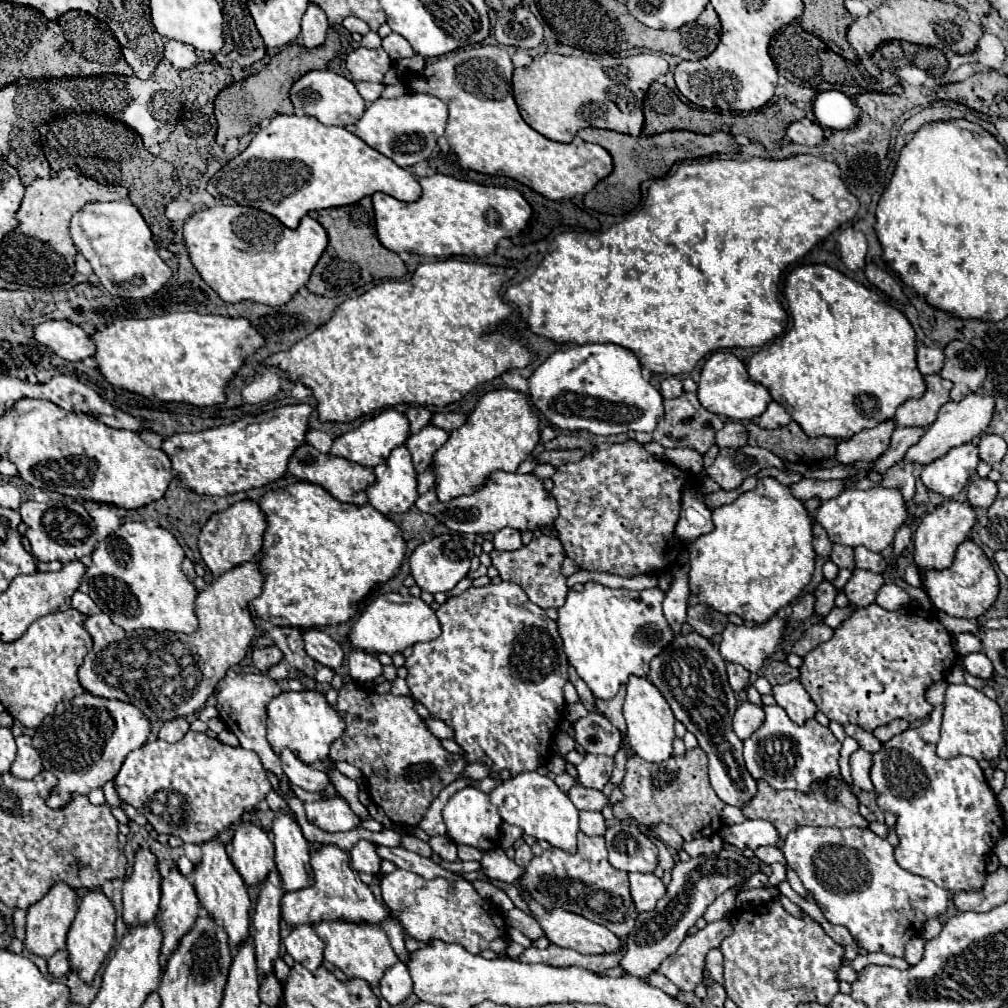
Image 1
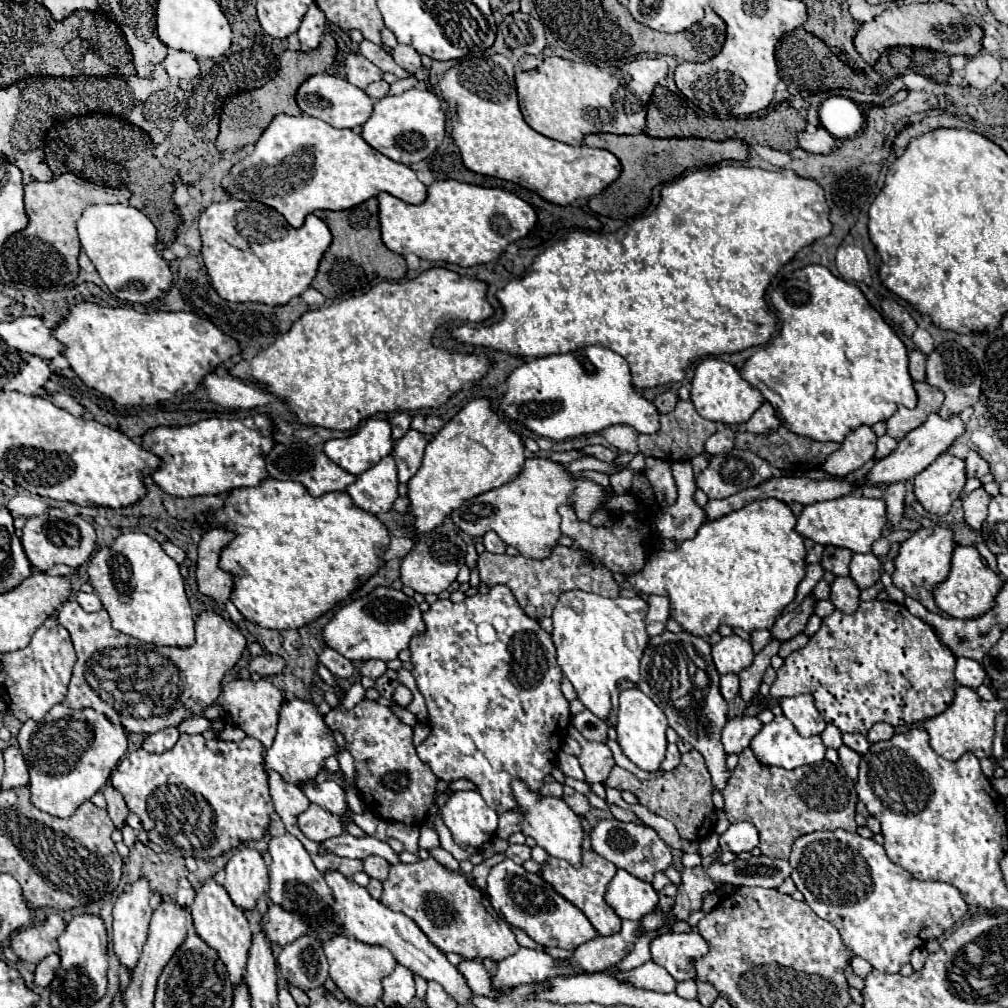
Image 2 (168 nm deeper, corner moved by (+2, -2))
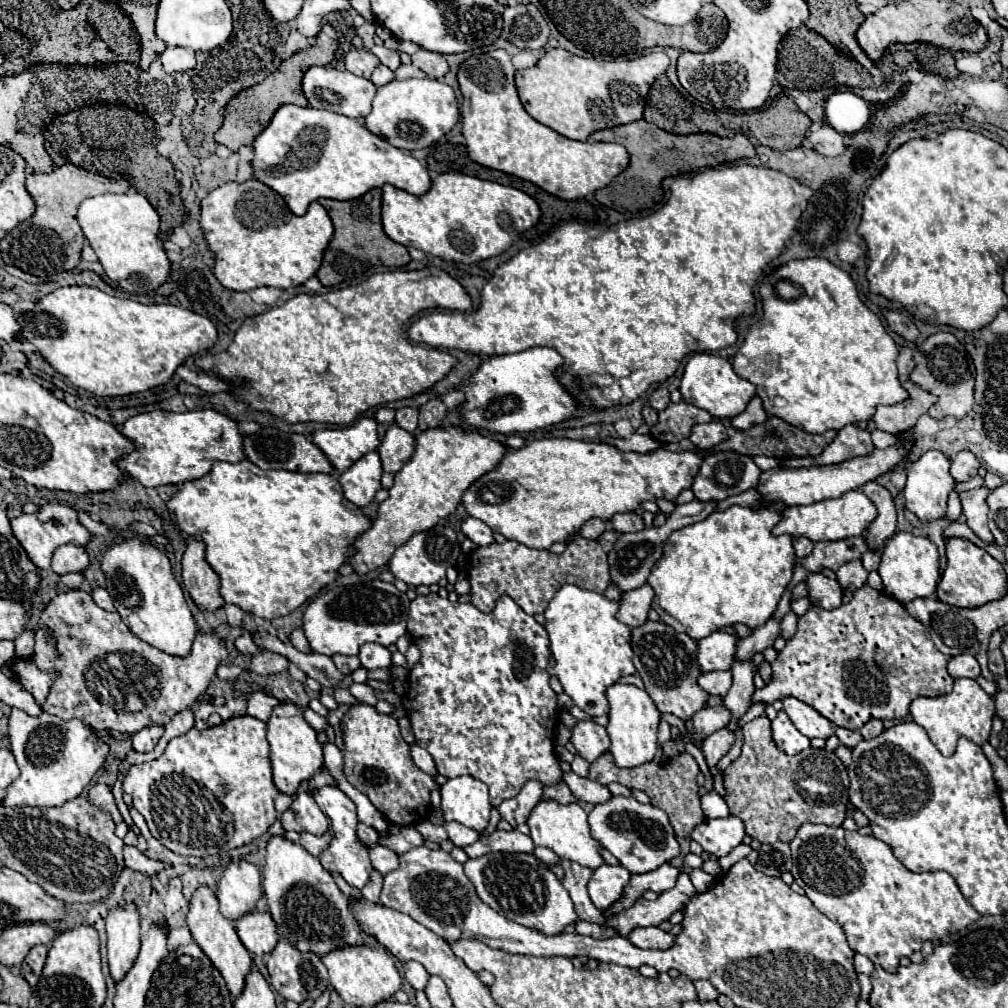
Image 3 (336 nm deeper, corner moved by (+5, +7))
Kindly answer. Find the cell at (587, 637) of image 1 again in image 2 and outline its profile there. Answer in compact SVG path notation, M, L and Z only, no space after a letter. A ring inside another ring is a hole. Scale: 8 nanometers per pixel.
M581 590L561 594L553 610L551 636L557 648L557 662L567 680L575 686L583 706L603 720L609 718L609 694L615 690L617 682L639 682L639 660L649 644L645 610L649 610L649 604L641 596L605 598Z

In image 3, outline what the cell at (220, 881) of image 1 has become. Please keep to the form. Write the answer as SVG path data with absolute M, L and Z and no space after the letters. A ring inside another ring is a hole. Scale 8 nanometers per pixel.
M198 887L196 893L192 895L190 911L188 911L188 929L192 933L192 939L198 943L198 947L206 953L206 957L210 957L214 967L222 973L230 995L238 997L238 993L242 993L246 973L250 973L250 969L252 969L252 959L236 935L234 921L222 917L222 913L218 909L218 899L208 887Z

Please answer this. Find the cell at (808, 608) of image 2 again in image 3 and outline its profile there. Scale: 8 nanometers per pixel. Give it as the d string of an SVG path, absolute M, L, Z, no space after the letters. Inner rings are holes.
M768 619L762 627L752 631L750 637L738 641L736 661L750 661L754 653L762 653L766 647L772 647L774 639L780 635L780 621Z

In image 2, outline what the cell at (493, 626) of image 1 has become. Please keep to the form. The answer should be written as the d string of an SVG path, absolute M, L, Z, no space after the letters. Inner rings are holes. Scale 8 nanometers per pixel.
M493 586L487 594L475 594L475 596L467 596L463 602L451 602L451 600L437 600L435 604L431 604L431 610L423 614L423 620L425 620L425 626L427 626L427 632L423 636L415 636L411 638L411 644L409 644L409 650L411 650L411 664L413 664L413 678L417 682L417 688L419 692L423 694L425 698L425 704L427 704L427 712L429 712L429 726L431 726L431 736L417 746L417 754L419 758L431 766L431 770L441 778L441 780L459 780L459 778L467 778L471 780L479 794L483 796L483 800L495 810L495 812L507 812L507 810L513 810L515 806L515 800L511 796L511 780L513 778L521 778L529 784L531 790L541 790L543 786L543 778L555 768L555 762L557 762L557 752L561 748L561 742L563 742L563 736L567 732L567 726L571 722L571 712L569 712L569 702L565 700L565 696L561 694L561 680L563 680L563 674L561 674L561 668L557 666L557 660L555 660L555 646L553 646L553 638L549 632L545 632L537 620L529 618L519 602L513 598L513 592L507 588L507 586ZM497 618L505 620L505 630L497 632L497 640L493 644L483 644L479 638L477 638L477 626L481 622L489 622L493 624Z

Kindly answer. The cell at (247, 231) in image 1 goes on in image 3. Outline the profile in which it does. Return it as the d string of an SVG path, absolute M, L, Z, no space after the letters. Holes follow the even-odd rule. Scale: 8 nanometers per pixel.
M256 179L226 183L204 197L200 225L216 255L214 275L232 291L250 291L264 285L276 289L302 285L320 269L334 233L332 221L320 203L312 203L306 215L298 217L274 189Z

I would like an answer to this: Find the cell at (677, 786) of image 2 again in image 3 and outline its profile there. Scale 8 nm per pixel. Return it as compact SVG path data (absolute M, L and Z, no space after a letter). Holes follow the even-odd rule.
M606 751L596 761L592 761L590 769L588 769L588 777L592 781L598 781L600 785L608 785L612 781L618 781L618 783L622 783L626 787L642 789L652 799L652 803L656 807L660 807L660 809L664 809L668 813L670 823L672 823L678 837L690 837L694 827L698 827L706 819L702 809L700 809L700 797L698 797L698 785L696 785L698 773L700 773L698 763L694 761L694 757L690 753L682 753L682 755L678 755L676 759L672 759L668 763L652 761L652 763L646 763L646 765L634 767L634 769L618 769L614 765L614 759Z

